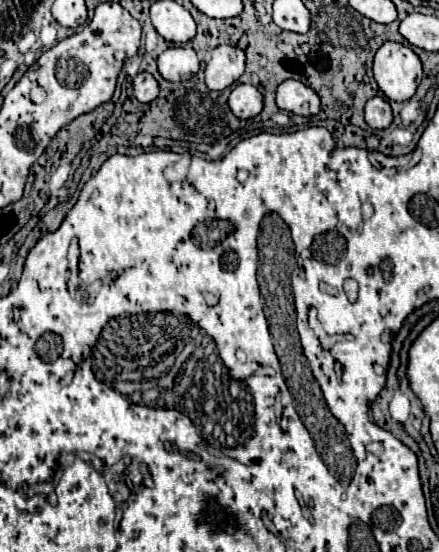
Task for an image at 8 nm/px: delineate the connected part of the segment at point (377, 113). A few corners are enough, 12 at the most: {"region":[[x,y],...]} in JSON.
{"region":[[370,97],[366,123],[372,129],[386,129],[392,123],[388,99]]}

